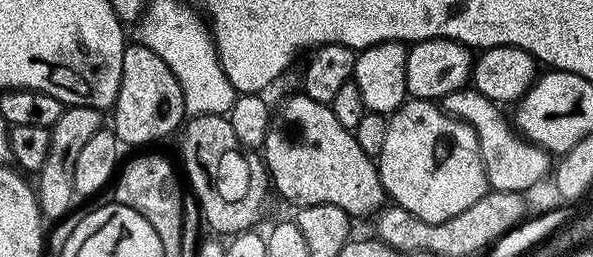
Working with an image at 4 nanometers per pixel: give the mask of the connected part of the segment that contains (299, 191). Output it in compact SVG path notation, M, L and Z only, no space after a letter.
M298 94L293 96L277 112L277 132L270 130L263 142L265 148L265 164L269 167L269 176L277 187L277 192L293 204L294 209L307 206L330 204L339 206L350 218L369 216L380 213L386 207L385 187L381 185L381 175L377 173L374 157L363 154L363 146L343 126L339 126L339 118L335 118L332 107L312 100L310 96Z

